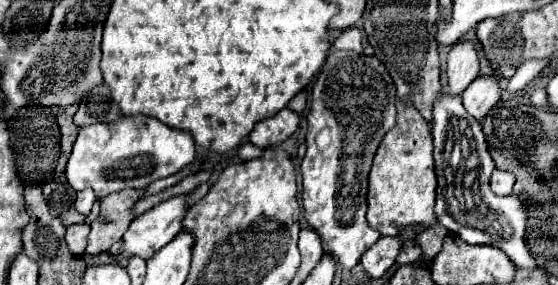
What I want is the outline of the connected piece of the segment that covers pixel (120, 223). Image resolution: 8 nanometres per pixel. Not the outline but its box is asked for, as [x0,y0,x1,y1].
[80,189,142,257]

